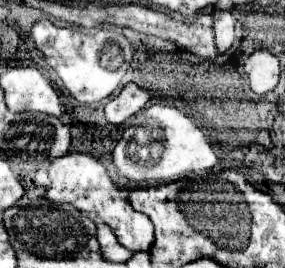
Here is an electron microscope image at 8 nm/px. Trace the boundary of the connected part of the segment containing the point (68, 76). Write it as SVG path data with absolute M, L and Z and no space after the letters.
M40 20L32 28L32 38L36 42L36 48L44 54L48 66L52 66L60 76L70 96L74 96L82 104L92 104L108 98L120 86L120 80L132 60L132 48L128 40L110 28L94 34L84 34L72 28L54 26L48 20Z

